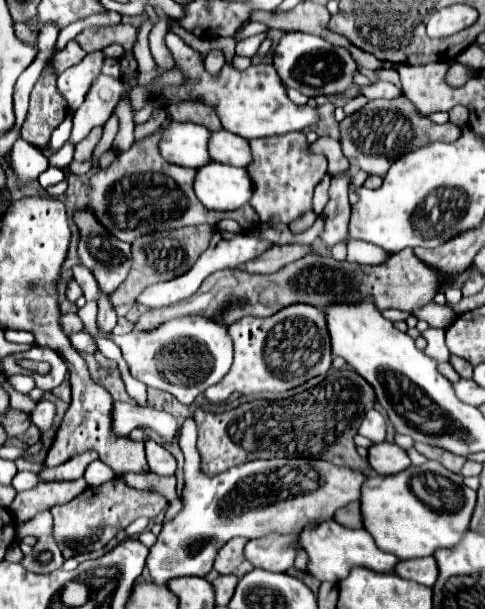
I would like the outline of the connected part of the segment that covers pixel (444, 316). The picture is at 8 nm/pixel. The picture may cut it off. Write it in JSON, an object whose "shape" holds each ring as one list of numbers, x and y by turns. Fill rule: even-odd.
{"shape":[[434,301,426,303,424,307,420,307,420,309,412,311,412,313,414,313,416,319,424,319,424,321,430,323,432,327,442,327,442,329,446,329,448,325,452,325,452,321,456,319,452,309,440,307,440,305,436,305]]}

